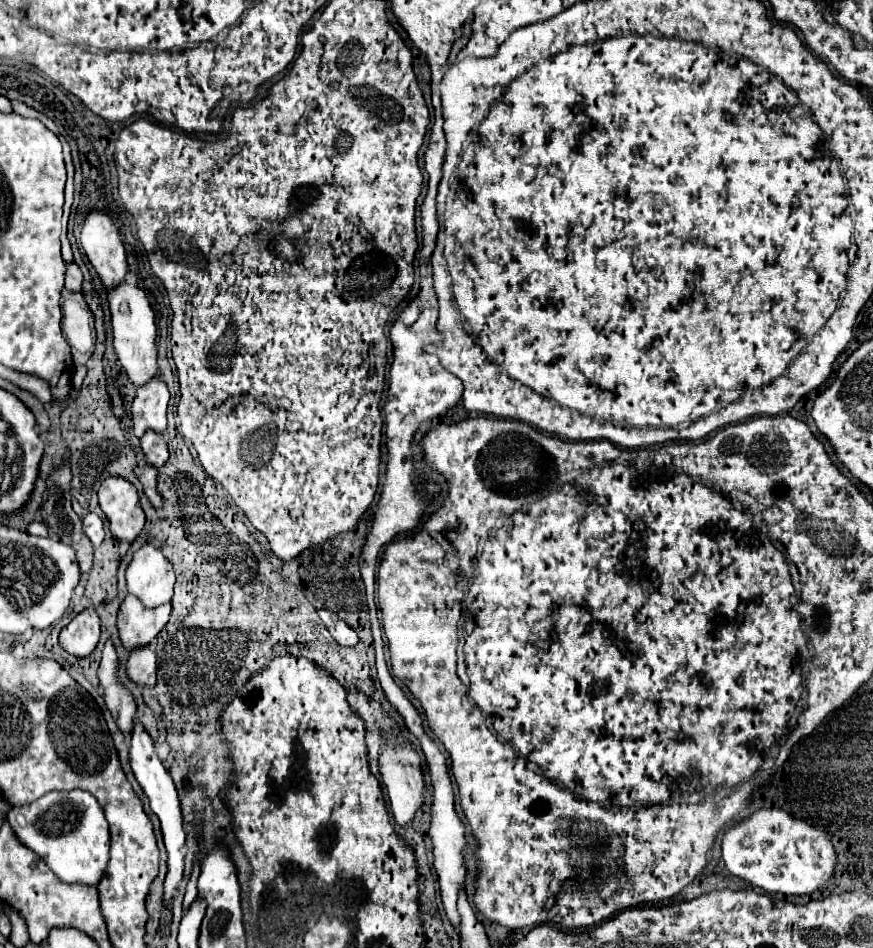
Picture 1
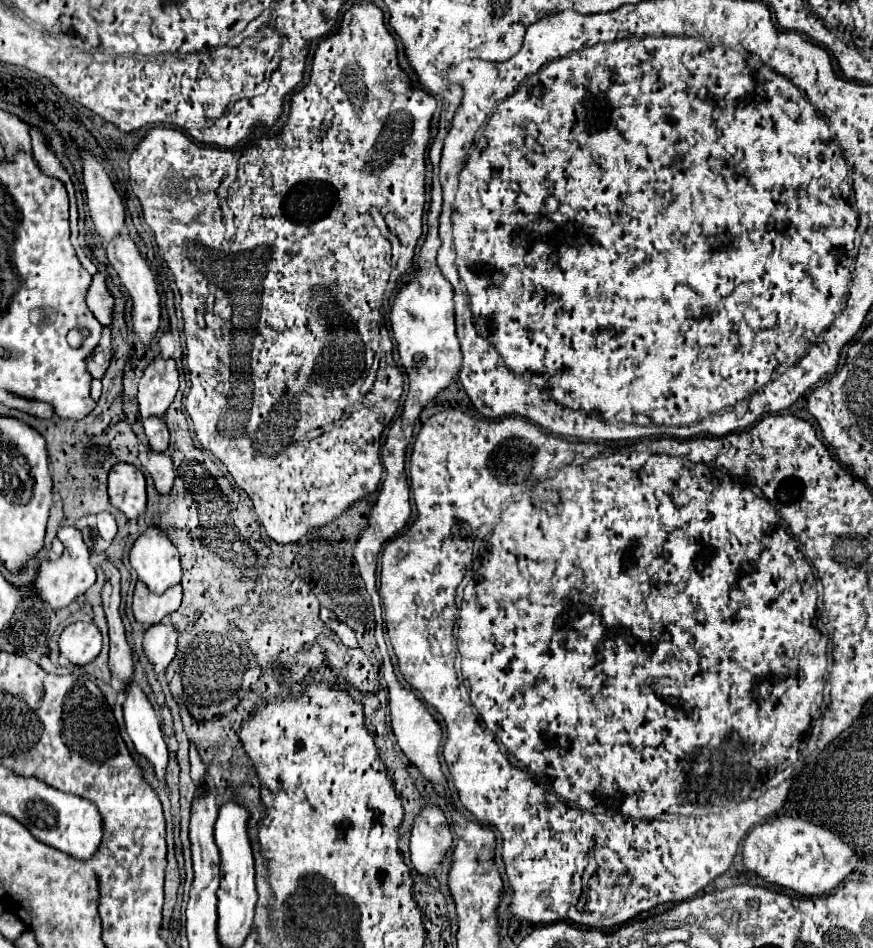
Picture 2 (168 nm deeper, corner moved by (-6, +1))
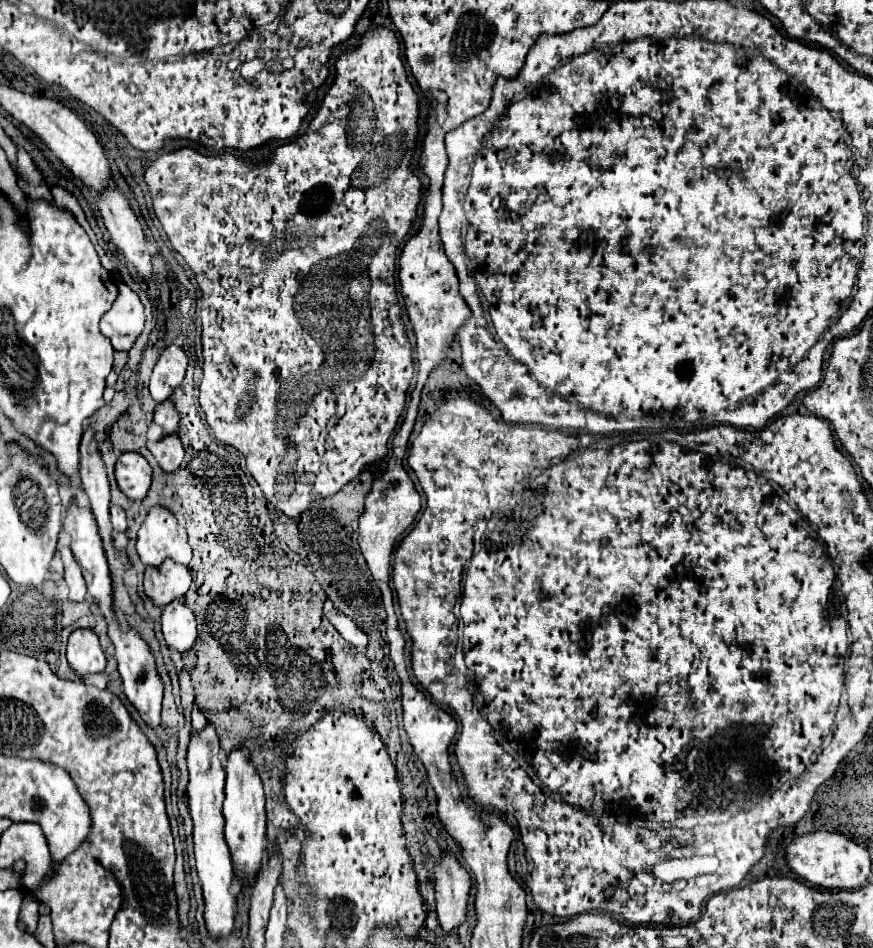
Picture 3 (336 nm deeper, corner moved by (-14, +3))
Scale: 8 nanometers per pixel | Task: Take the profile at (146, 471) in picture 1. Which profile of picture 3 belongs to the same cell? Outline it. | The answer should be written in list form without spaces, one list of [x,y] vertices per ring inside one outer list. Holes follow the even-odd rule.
[[[174,435],[174,437],[164,437],[164,439],[156,441],[156,443],[150,443],[150,441],[148,441],[148,449],[150,449],[150,453],[154,455],[156,463],[158,463],[166,473],[174,473],[174,471],[180,467],[182,459],[184,459],[184,449],[182,449],[182,443],[180,443],[178,435]]]

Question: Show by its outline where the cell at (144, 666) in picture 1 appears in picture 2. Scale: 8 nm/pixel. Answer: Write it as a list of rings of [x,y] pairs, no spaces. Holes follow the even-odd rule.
[[[156,623],[144,633],[144,651],[148,659],[162,671],[176,655],[178,635],[176,627],[170,623]]]

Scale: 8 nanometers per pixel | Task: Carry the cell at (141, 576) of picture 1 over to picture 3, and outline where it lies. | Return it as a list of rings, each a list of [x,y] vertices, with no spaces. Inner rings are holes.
[[[164,507],[150,509],[138,531],[136,551],[146,567],[160,567],[166,559],[172,559],[180,565],[188,565],[192,559],[186,529]]]

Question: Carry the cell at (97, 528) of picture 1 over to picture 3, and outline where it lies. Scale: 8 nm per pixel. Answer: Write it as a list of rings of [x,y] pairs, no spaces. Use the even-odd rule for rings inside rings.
[[[110,507],[110,517],[112,517],[112,525],[114,531],[126,531],[126,515],[122,511],[122,507]]]

